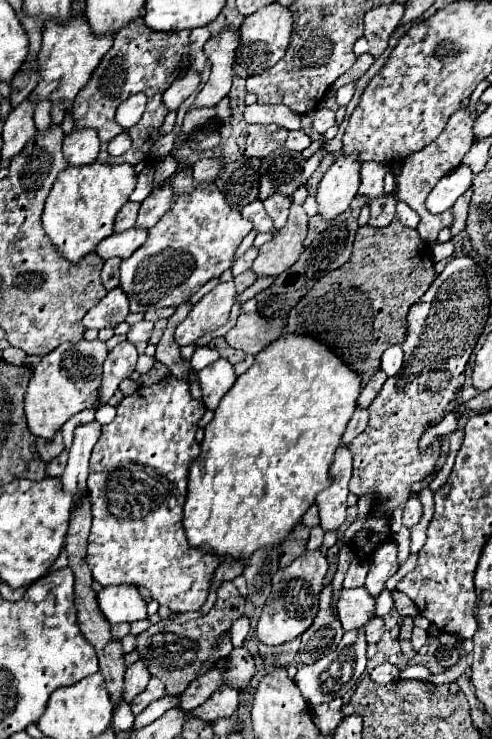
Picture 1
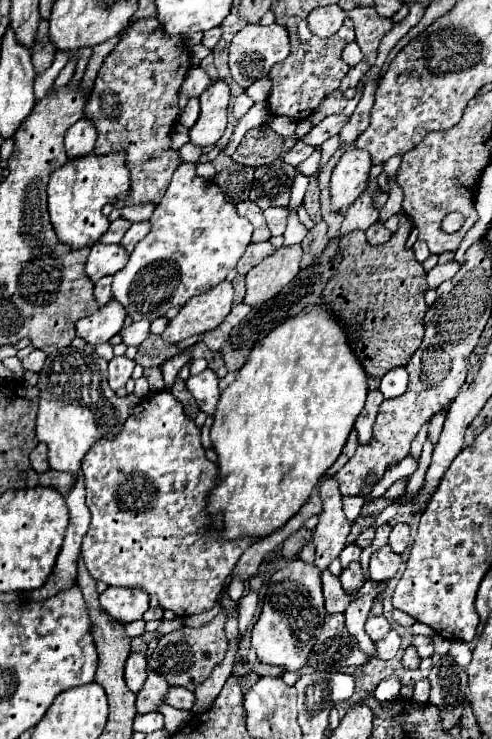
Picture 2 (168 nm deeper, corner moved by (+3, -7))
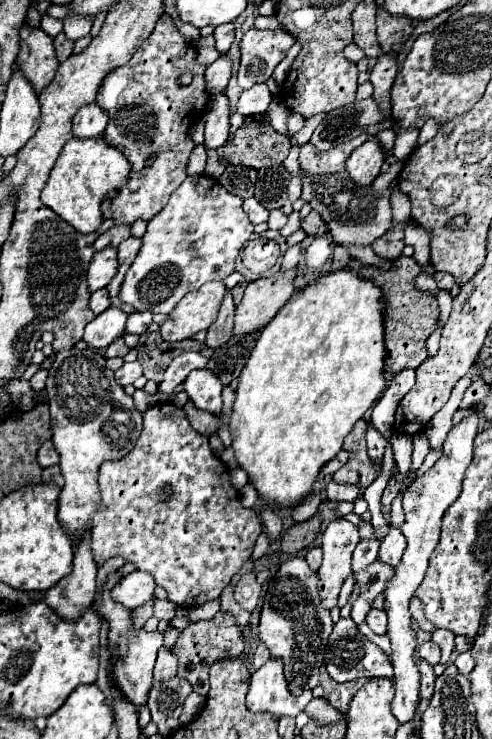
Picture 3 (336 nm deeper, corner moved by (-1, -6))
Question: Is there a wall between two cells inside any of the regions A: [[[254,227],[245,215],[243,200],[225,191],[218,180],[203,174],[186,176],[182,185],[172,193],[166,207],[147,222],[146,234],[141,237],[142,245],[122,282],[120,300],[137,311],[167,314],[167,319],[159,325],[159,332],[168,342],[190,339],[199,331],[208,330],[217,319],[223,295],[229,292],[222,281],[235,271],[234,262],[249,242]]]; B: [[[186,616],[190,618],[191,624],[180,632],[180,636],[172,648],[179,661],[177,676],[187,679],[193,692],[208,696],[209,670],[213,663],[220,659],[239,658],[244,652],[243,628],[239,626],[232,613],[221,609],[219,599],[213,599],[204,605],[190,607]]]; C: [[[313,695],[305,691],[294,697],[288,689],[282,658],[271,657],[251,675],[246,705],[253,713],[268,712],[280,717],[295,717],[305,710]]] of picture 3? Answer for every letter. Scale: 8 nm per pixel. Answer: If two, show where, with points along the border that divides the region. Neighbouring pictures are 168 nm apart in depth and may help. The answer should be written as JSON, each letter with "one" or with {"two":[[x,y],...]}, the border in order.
{"A":{"two":[[221,282],[219,280],[205,282],[197,290],[187,293],[168,314]]},"B":{"two":[[221,610],[210,618],[191,623]]},"C":"one"}

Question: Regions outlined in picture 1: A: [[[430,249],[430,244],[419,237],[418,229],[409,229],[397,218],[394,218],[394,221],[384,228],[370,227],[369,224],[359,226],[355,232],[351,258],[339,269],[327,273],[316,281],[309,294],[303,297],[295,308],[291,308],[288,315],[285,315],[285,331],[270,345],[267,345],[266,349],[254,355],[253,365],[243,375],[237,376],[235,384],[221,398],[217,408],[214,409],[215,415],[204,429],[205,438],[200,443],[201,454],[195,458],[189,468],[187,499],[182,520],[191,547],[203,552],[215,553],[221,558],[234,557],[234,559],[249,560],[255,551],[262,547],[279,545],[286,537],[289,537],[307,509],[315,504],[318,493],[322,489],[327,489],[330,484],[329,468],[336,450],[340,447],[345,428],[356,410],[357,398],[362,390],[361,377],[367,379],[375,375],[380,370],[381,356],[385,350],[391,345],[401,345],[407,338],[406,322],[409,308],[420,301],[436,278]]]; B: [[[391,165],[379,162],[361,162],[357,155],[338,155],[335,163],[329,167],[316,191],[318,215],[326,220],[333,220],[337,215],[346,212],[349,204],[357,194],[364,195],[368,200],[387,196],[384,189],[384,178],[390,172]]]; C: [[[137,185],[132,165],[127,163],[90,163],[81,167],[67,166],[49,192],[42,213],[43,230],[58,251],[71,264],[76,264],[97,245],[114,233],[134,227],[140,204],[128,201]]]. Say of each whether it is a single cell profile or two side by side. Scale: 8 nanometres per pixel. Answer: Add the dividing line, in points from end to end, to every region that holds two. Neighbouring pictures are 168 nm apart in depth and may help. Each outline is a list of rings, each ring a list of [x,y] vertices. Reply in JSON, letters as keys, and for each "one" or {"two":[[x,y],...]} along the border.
{"A":{"two":[[285,331],[301,332],[320,340],[360,377]]},"B":{"two":[[362,162],[359,171],[358,193]]},"C":{"two":[[127,200],[116,212],[113,223],[114,231]]}}

